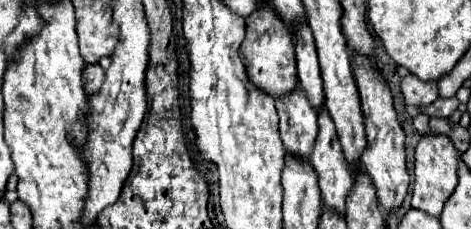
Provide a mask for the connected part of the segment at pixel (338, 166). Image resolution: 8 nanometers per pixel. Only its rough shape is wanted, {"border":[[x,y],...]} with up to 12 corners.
{"border":[[325,105],[309,159],[323,203],[345,213],[353,177]]}

